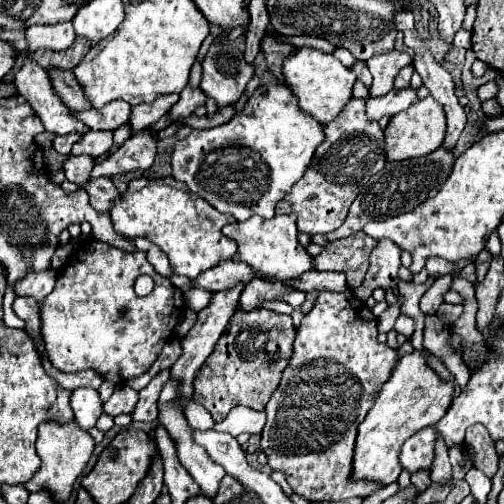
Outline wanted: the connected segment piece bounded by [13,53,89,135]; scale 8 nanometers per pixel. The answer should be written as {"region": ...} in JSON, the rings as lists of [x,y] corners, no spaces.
{"region":[[[31,53],[25,57],[23,67],[15,73],[13,83],[19,95],[25,97],[29,105],[35,109],[35,113],[41,117],[47,131],[55,135],[89,131],[79,119],[73,119],[71,111],[61,103],[61,99],[57,99],[57,95],[53,95],[53,87],[49,83],[47,71],[33,61]]]}

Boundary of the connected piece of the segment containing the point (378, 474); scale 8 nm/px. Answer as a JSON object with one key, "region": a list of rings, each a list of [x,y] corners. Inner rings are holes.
{"region":[[[413,351],[411,355],[405,355],[399,361],[399,365],[391,373],[391,379],[379,391],[375,405],[369,409],[367,417],[359,425],[357,445],[355,445],[353,465],[351,465],[353,481],[365,479],[365,481],[379,483],[383,487],[395,483],[401,473],[397,455],[405,439],[437,423],[437,419],[441,419],[449,409],[449,403],[453,399],[453,383],[441,383],[439,375],[425,365],[427,355],[429,355],[427,351],[423,353]]]}

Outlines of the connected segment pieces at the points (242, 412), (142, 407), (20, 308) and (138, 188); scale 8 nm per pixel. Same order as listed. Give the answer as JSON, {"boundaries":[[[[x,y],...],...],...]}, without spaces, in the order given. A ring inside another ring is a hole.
{"boundaries":[[[[235,407],[223,421],[215,423],[215,431],[223,431],[229,433],[233,437],[241,435],[241,433],[259,433],[265,425],[265,413],[263,411],[255,411],[251,407]]],[[[159,373],[157,377],[151,379],[151,383],[145,389],[139,391],[139,403],[131,413],[133,421],[155,421],[157,419],[157,399],[167,379],[169,379],[169,373]]],[[[15,297],[15,301],[13,301],[13,311],[17,313],[17,317],[21,317],[21,319],[27,323],[27,333],[29,333],[29,335],[37,335],[37,337],[41,339],[41,335],[39,335],[39,327],[41,327],[41,323],[39,323],[37,301],[35,301],[33,297]]],[[[172,176],[155,181],[147,177],[133,179],[127,185],[127,191],[113,201],[111,221],[115,231],[127,239],[147,237],[167,253],[173,271],[189,279],[195,279],[199,273],[215,267],[221,259],[229,259],[237,253],[237,245],[221,233],[223,225],[235,223],[235,219],[219,213],[201,197],[195,197],[187,191],[185,183]]]]}

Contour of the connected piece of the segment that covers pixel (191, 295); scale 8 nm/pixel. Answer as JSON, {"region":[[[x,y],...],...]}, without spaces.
{"region":[[[191,289],[185,293],[185,299],[187,299],[187,307],[191,307],[193,311],[201,311],[205,309],[211,301],[211,293],[205,291],[205,289]]]}

